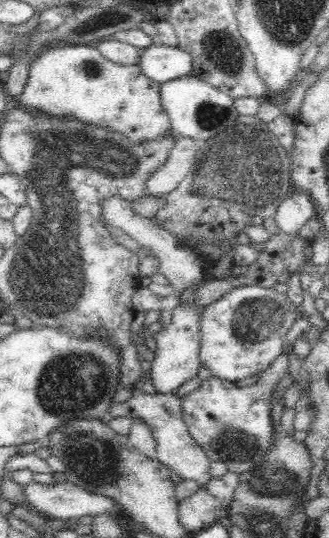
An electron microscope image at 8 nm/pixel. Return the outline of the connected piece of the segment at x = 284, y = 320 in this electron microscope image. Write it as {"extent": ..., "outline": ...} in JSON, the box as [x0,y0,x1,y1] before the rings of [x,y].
{"extent":[199,284,301,383],"outline":[[[257,284],[233,288],[203,308],[199,324],[201,366],[208,368],[214,376],[233,383],[254,380],[278,355],[282,354],[285,336],[290,332],[294,321],[300,318],[301,311],[300,306],[286,293],[276,291],[274,288],[262,288]]]}

